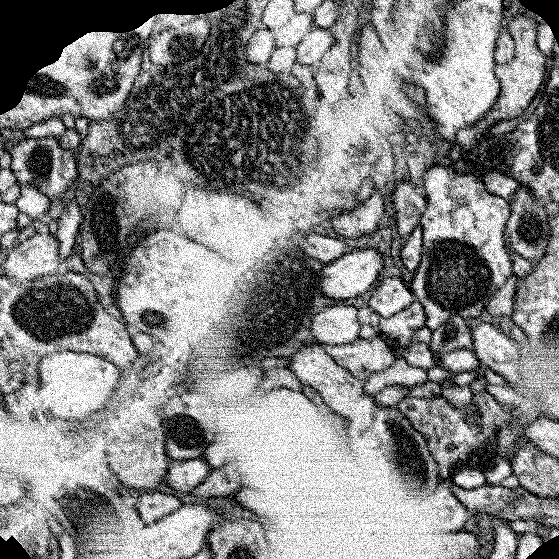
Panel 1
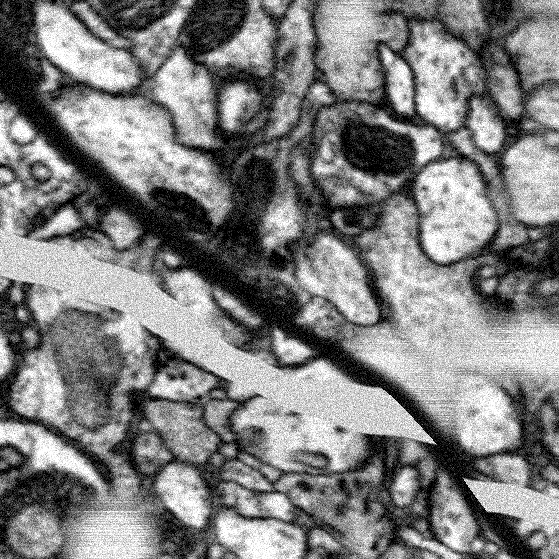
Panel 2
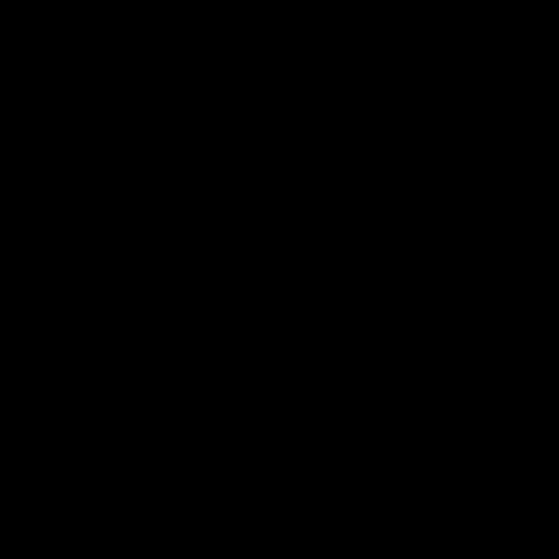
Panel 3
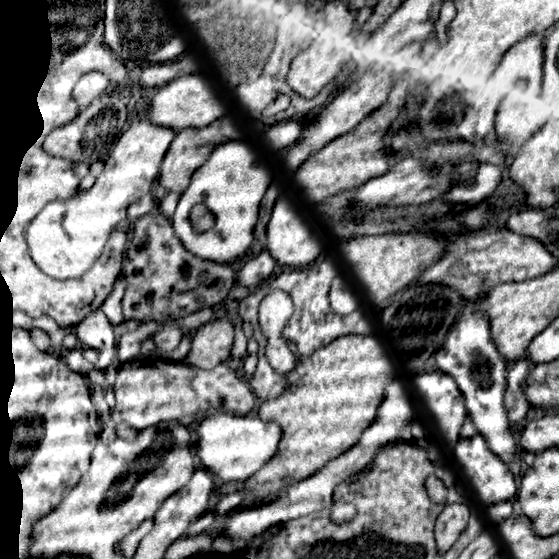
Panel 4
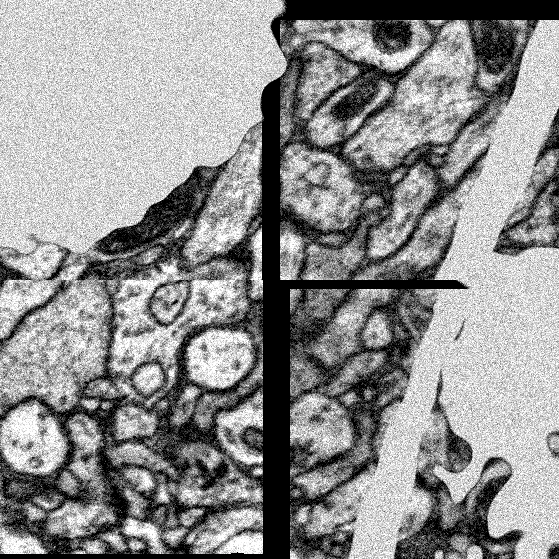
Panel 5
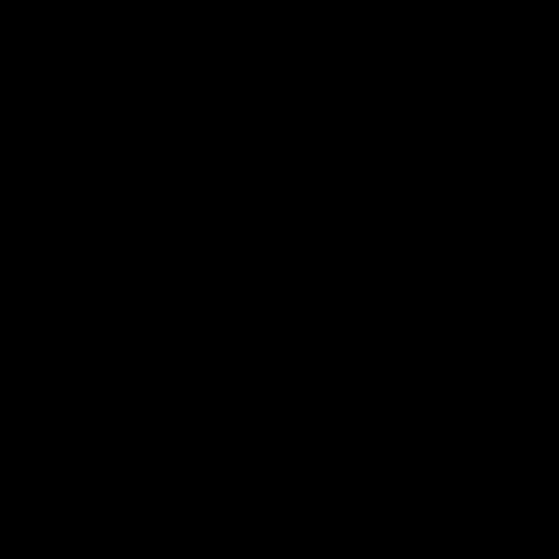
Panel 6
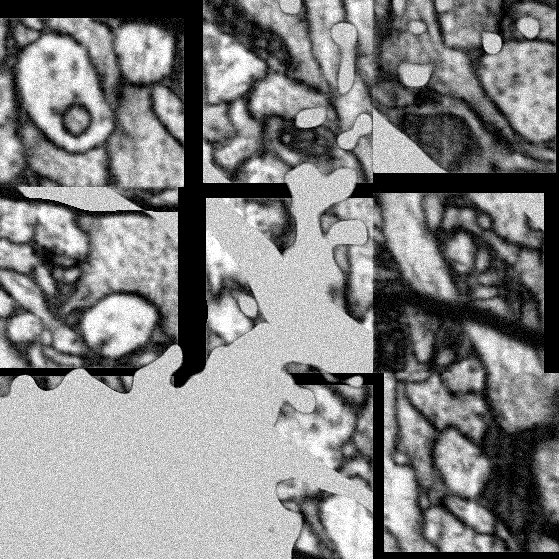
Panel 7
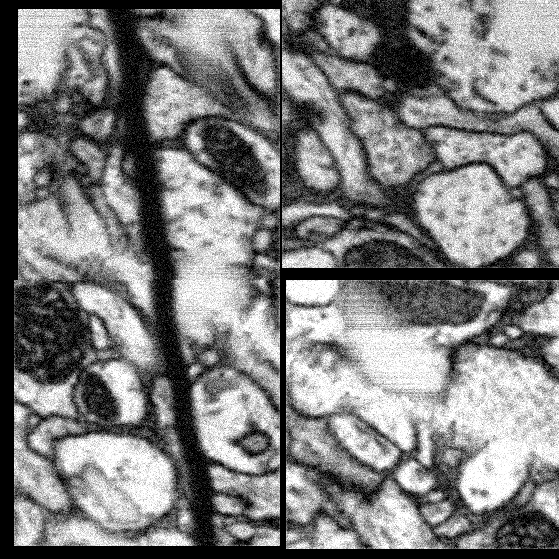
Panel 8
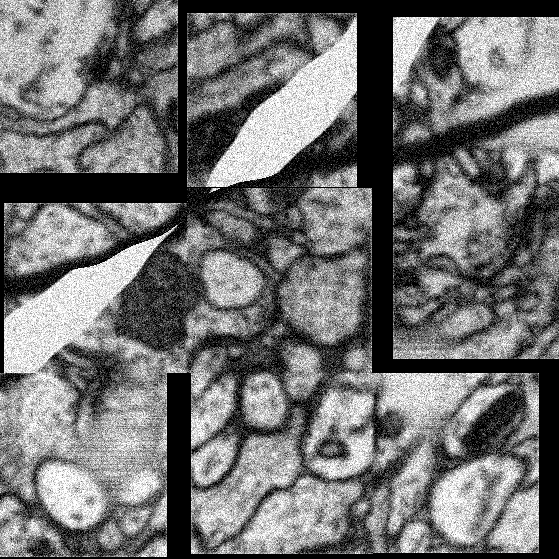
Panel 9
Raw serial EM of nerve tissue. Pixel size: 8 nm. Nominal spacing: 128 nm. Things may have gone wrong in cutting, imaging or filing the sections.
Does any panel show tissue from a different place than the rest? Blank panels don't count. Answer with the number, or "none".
1

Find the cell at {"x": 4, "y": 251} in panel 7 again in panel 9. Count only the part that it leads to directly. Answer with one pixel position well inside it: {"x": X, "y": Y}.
{"x": 205, "y": 367}

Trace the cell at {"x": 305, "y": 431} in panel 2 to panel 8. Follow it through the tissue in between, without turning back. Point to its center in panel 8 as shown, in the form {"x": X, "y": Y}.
{"x": 223, "y": 408}

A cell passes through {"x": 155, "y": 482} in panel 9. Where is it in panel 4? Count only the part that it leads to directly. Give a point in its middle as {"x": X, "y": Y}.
{"x": 167, "y": 337}

